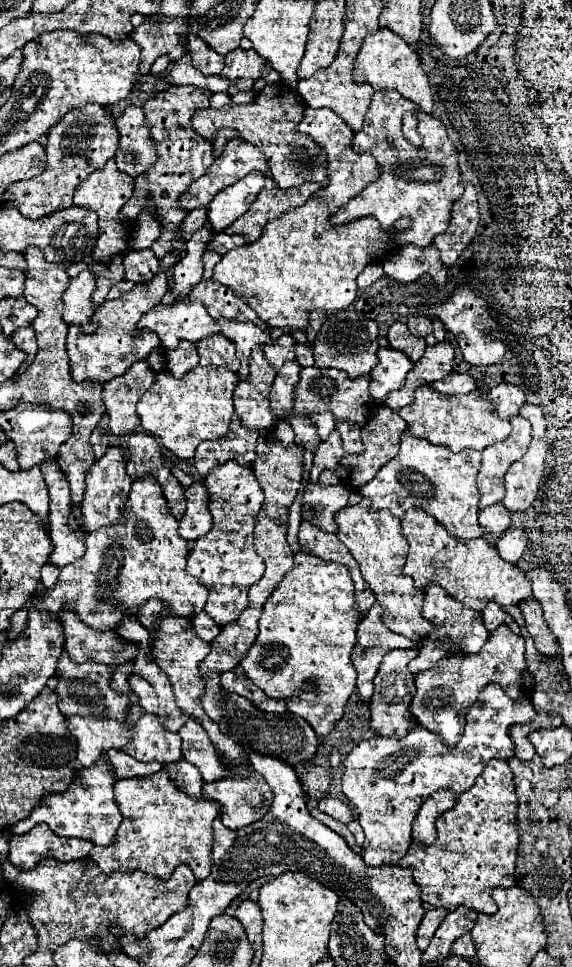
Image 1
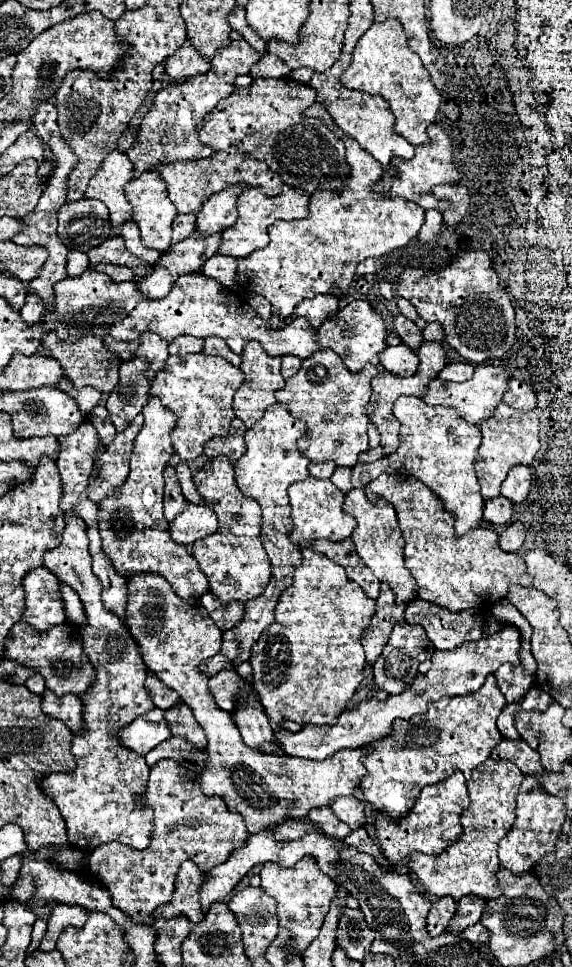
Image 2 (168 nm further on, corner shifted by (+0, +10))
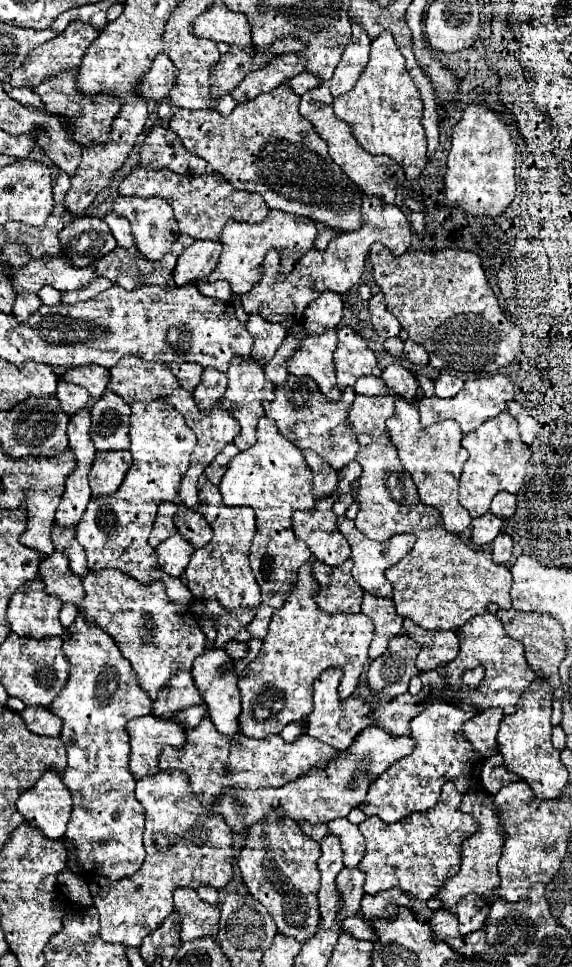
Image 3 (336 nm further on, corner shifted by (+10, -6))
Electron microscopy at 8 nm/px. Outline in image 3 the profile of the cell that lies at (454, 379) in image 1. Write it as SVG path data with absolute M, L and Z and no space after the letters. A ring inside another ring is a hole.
M442 374L438 380L436 380L436 396L438 398L452 398L456 396L460 390L462 390L462 380L456 378L456 376L450 376L450 374Z

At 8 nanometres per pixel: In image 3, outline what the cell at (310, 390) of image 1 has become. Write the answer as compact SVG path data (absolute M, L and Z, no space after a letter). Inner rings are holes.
M290 376L284 386L276 388L276 398L272 402L264 404L264 412L268 418L272 418L280 430L292 444L296 444L302 450L310 450L318 454L326 464L330 464L336 472L340 472L348 462L356 458L358 442L352 432L352 428L346 424L348 420L348 408L352 400L356 398L354 388L346 388L338 402L326 400L326 396L320 392L318 384L308 376Z

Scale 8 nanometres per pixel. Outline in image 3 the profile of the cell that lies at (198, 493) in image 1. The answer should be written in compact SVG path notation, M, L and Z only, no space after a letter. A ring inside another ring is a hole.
M182 534L170 536L168 540L160 542L156 548L160 568L172 576L184 574L184 568L188 566L192 552L194 552L194 548L190 546L190 542Z

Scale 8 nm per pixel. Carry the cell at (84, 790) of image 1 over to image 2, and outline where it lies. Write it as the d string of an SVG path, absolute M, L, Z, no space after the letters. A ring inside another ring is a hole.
M66 516L62 542L58 548L44 554L44 568L48 568L60 582L74 588L84 604L86 624L80 626L80 636L96 676L92 688L86 694L78 694L84 702L82 732L72 740L72 754L78 766L72 774L48 774L42 782L42 792L60 808L68 840L74 846L90 852L96 846L120 842L136 850L146 850L154 830L154 814L150 808L142 806L140 796L146 792L150 766L144 756L130 752L130 748L122 746L118 740L118 728L154 708L154 702L144 686L148 676L146 664L128 628L102 604L102 584L92 572L86 524L82 524L82 520Z

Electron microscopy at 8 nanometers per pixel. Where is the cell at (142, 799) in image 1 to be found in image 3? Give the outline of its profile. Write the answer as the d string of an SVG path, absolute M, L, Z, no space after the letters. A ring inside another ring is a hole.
M164 770L152 776L144 776L136 780L136 798L144 806L146 812L146 828L144 828L144 846L146 860L138 872L120 880L106 882L90 882L90 894L94 898L94 906L100 912L100 936L104 942L118 942L126 948L140 948L142 938L150 936L158 930L158 926L172 914L172 892L174 888L224 888L232 880L232 866L236 862L234 834L230 826L218 814L208 814L206 808L196 800L188 780L178 770Z

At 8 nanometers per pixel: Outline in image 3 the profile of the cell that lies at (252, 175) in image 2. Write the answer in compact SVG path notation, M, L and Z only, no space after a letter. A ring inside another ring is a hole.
M136 166L130 176L120 184L118 188L120 196L158 196L164 198L174 208L174 218L178 220L180 234L206 240L206 238L220 238L220 232L224 224L230 218L236 218L240 222L262 222L268 214L264 198L256 192L236 190L222 174L198 174L198 176L182 176L172 170L150 170Z

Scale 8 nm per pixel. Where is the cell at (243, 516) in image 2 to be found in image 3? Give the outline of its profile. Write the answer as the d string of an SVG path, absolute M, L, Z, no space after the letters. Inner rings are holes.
M206 482L198 490L198 498L200 498L198 512L206 518L206 522L214 530L214 536L206 546L194 550L194 554L190 558L190 564L188 564L186 574L184 574L188 580L190 592L198 600L210 600L210 598L218 600L218 604L228 612L258 610L260 588L258 588L254 574L252 574L252 568L248 564L250 544L252 544L252 538L256 532L252 508L248 508L248 506L238 506L238 508L226 506L222 502L218 486L212 482Z

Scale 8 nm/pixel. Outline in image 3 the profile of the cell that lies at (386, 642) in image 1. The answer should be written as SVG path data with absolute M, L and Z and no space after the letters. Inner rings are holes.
M370 592L364 594L364 602L362 602L362 612L366 616L370 616L374 620L374 640L370 644L370 654L368 660L374 660L378 656L384 654L384 650L388 648L388 640L392 636L400 636L402 634L402 616L396 614L394 602L390 598L380 598L374 596Z

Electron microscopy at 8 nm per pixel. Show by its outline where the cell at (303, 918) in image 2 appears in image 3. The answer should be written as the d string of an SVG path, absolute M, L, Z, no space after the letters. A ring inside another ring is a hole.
M276 812L268 814L264 824L250 828L244 848L237 858L248 892L266 906L278 926L278 932L298 940L300 944L316 934L320 920L316 896L320 888L318 858L320 846L308 838L294 820L280 818Z

